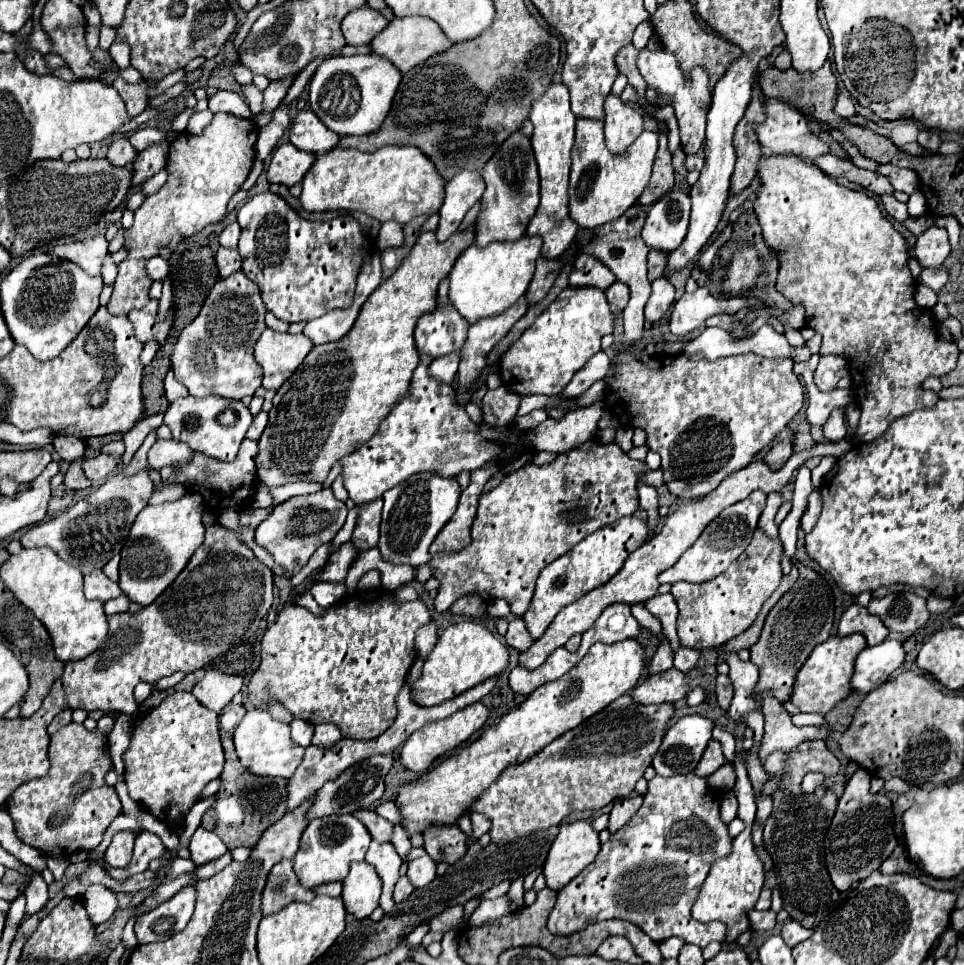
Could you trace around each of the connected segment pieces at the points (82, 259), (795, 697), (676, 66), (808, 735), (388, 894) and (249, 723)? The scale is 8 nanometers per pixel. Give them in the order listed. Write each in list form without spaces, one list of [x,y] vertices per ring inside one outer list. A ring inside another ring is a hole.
[[[100,234],[94,238],[82,240],[82,242],[54,244],[54,246],[50,246],[50,254],[78,264],[88,276],[100,276],[104,258],[108,256],[108,242]]]
[[[850,634],[850,636],[830,636],[826,642],[818,644],[802,668],[798,670],[792,686],[790,700],[800,712],[816,712],[826,714],[830,712],[840,700],[852,694],[852,676],[854,676],[854,660],[866,648],[864,636]]]
[[[646,48],[638,54],[638,70],[650,90],[654,90],[658,96],[670,98],[670,104],[674,108],[674,114],[676,114],[678,126],[680,126],[682,148],[686,154],[696,154],[706,140],[706,114],[708,114],[708,102],[710,102],[708,70],[704,66],[694,66],[690,70],[690,74],[686,74],[686,72],[682,72],[680,62],[674,52],[668,52],[668,50],[652,52]]]
[[[766,692],[762,698],[762,712],[764,712],[764,744],[758,752],[760,764],[766,762],[766,758],[776,750],[792,750],[798,744],[806,740],[826,741],[832,734],[832,728],[818,728],[818,726],[794,726],[790,720],[790,714],[782,708],[780,702],[776,702],[772,692]]]
[[[372,842],[368,852],[366,852],[366,862],[372,864],[378,872],[378,876],[384,882],[384,890],[380,896],[380,906],[384,912],[394,910],[394,900],[392,900],[392,888],[394,882],[398,880],[398,868],[402,864],[402,858],[398,856],[396,848],[388,842],[388,844],[380,844],[380,842]]]
[[[248,708],[242,722],[236,726],[234,746],[242,766],[256,776],[288,778],[300,764],[300,756],[304,756],[304,748],[290,738],[290,726],[274,720],[266,710],[260,708]]]

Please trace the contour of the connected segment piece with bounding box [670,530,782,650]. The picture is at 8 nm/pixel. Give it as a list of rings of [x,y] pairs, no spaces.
[[[762,530],[754,532],[754,538],[744,554],[736,562],[730,564],[720,576],[702,582],[676,582],[672,584],[672,596],[678,602],[678,638],[682,646],[694,650],[718,648],[730,638],[744,632],[756,618],[762,604],[770,598],[770,594],[778,588],[782,580],[780,570],[782,546],[778,540],[770,540]]]

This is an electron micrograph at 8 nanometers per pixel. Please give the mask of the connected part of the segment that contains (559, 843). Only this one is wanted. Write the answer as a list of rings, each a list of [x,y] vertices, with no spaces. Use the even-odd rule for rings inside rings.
[[[576,820],[572,824],[562,824],[552,848],[546,856],[544,876],[552,890],[564,888],[574,880],[600,852],[598,832],[592,828],[590,820]]]

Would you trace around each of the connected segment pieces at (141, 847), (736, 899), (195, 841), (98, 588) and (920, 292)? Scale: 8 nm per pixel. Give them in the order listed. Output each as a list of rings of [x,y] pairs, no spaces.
[[[140,832],[136,836],[136,850],[134,850],[132,862],[126,868],[122,868],[122,870],[114,870],[110,866],[106,870],[108,870],[108,874],[112,878],[126,880],[126,878],[130,878],[136,872],[144,872],[146,866],[148,866],[148,862],[154,860],[154,858],[160,858],[164,852],[166,852],[166,846],[160,840],[160,836],[156,836],[152,832]]]
[[[746,770],[736,774],[736,784],[732,790],[738,796],[737,816],[744,822],[744,830],[732,840],[732,852],[724,858],[714,860],[714,864],[708,872],[708,878],[704,880],[704,884],[700,888],[700,896],[696,898],[696,902],[692,906],[692,918],[698,922],[710,922],[710,920],[726,922],[726,926],[728,926],[726,940],[728,942],[734,942],[738,934],[742,934],[744,930],[750,928],[748,912],[754,908],[754,904],[760,896],[762,884],[764,884],[764,866],[758,860],[754,844],[752,844],[752,824],[755,821],[757,805],[754,789],[748,780]]]
[[[202,826],[194,832],[188,848],[192,852],[190,858],[194,860],[196,866],[202,866],[202,864],[206,864],[210,860],[216,860],[228,850],[226,844],[220,840],[220,836],[216,836],[214,832],[210,832],[210,830],[202,828]]]
[[[94,570],[90,574],[84,576],[84,594],[90,600],[110,600],[122,594],[120,586],[116,582],[112,582],[102,570]]]
[[[919,285],[914,295],[915,301],[918,306],[923,308],[932,308],[938,301],[938,295],[930,288]]]

